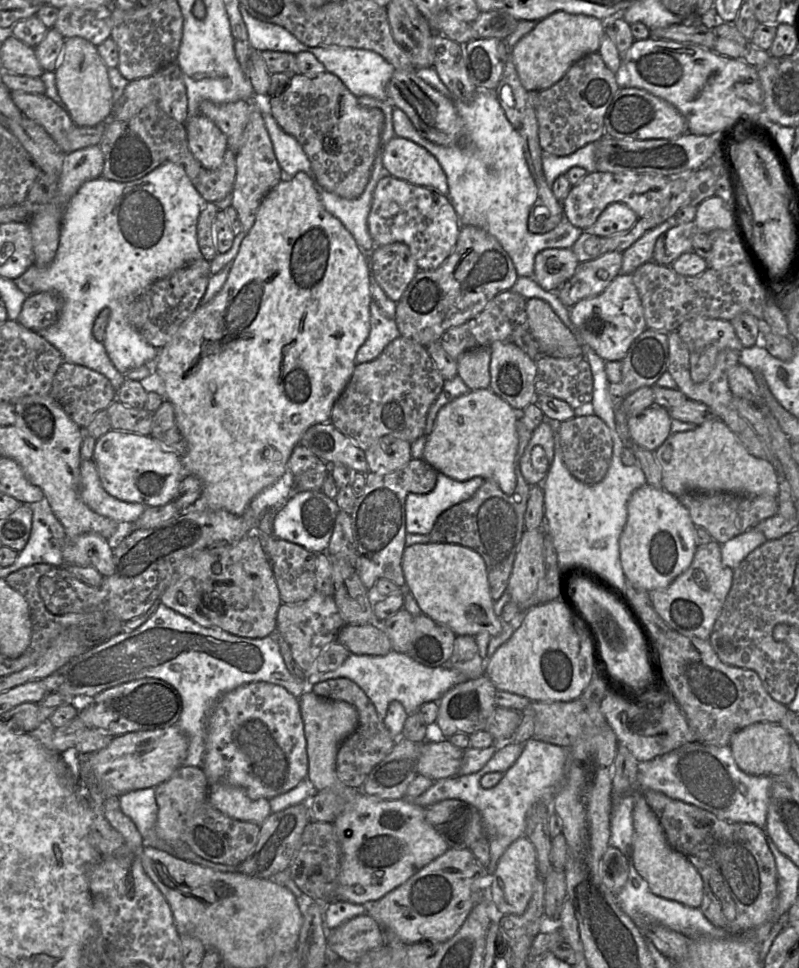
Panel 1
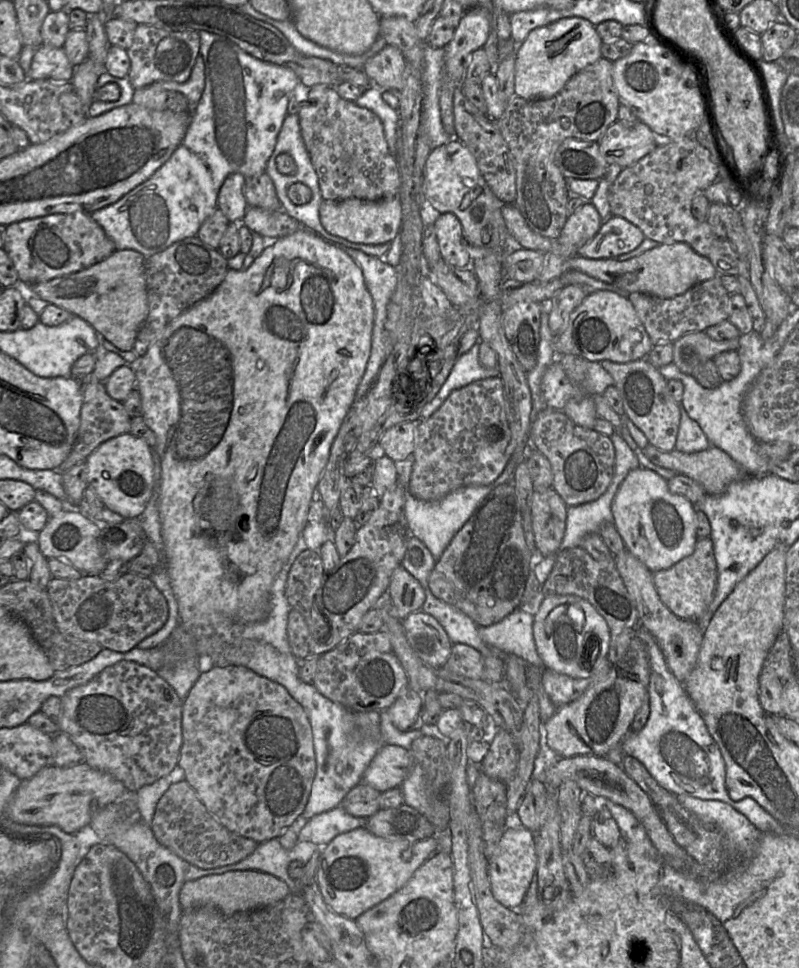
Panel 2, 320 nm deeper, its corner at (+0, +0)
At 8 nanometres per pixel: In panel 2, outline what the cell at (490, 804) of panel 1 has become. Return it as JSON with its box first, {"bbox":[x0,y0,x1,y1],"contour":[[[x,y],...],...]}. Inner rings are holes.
{"bbox":[298,806,367,847],"contour":[[[338,806],[309,819],[298,832],[298,839],[324,847],[336,836],[365,827],[366,823],[367,819],[352,816],[341,806]]]}

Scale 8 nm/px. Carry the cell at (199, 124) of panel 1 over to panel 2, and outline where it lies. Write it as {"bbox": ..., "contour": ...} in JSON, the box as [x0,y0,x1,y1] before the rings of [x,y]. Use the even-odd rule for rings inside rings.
{"bbox":[217,173,249,223],"contour":[[[233,173],[225,179],[220,188],[217,208],[221,209],[230,222],[241,223],[249,207],[244,195],[244,185],[245,176]]]}

